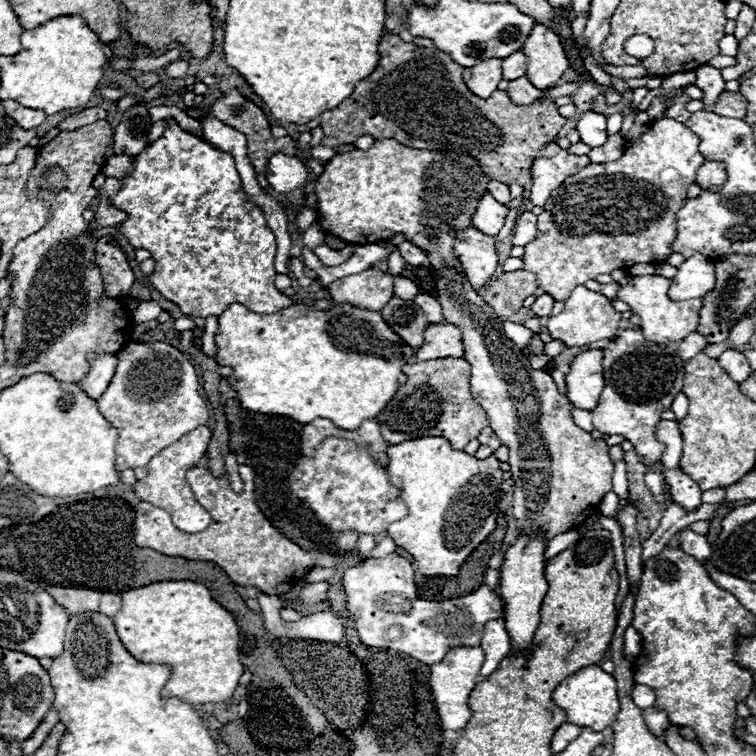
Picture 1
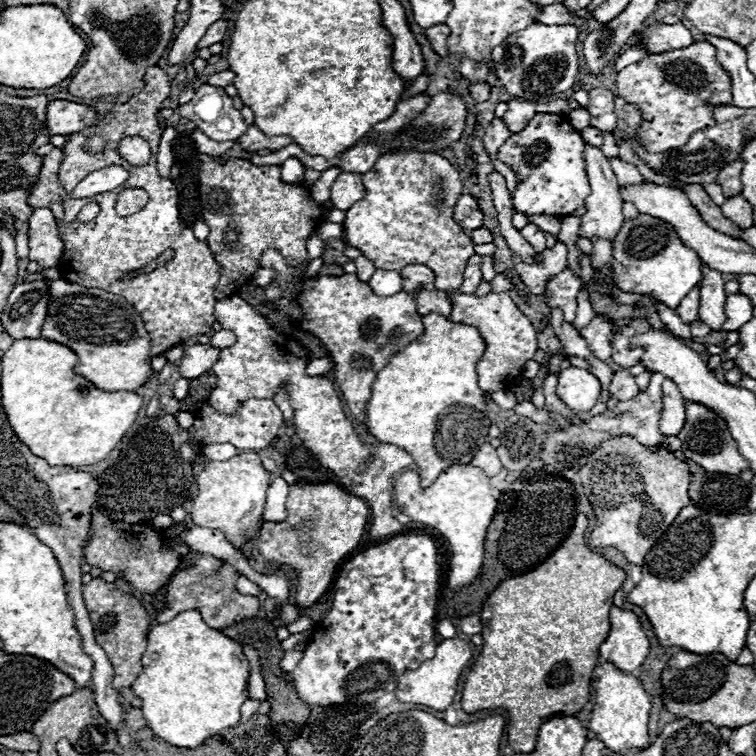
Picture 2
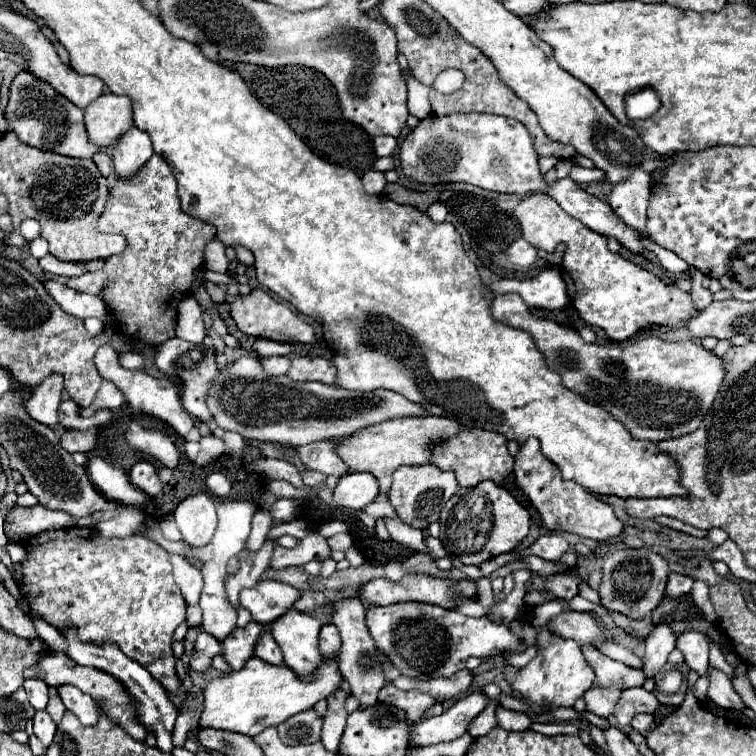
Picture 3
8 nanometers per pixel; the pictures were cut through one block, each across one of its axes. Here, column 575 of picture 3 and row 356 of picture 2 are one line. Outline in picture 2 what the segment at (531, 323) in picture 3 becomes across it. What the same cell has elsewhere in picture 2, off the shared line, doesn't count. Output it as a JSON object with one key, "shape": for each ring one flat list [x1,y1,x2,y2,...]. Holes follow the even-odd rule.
{"shape":[[272,248,262,252,260,264,274,270,274,280,264,286,266,302,284,312,290,320,298,320,302,330,314,334,324,344,330,360,334,362,336,382,348,410,364,428,364,410,376,374,398,350,416,340,424,330,422,316,416,312,414,296,406,292,378,296,366,282,360,282,356,274,306,276,306,268,300,272,298,266,288,266,280,252],[294,310,300,316,294,316]]}

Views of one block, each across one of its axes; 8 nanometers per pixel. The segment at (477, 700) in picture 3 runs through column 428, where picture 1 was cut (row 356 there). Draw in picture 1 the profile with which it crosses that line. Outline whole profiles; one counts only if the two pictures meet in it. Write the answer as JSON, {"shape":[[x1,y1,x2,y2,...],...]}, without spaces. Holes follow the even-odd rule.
{"shape":[[724,350,720,356,718,356,718,364,728,372,728,376,732,376,732,380,736,382,744,382,746,376,750,376,750,364,746,360,746,356,738,350]]}

